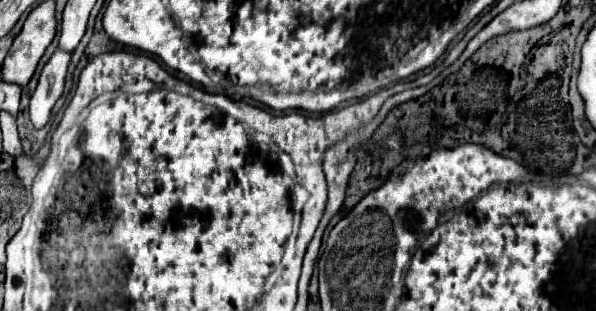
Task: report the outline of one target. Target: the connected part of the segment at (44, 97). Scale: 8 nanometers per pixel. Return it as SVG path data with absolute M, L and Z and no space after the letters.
M57 49L41 71L39 85L37 85L37 89L31 97L31 103L29 103L31 123L37 129L43 127L49 121L49 113L51 113L55 101L63 93L69 61L71 61L71 53L65 53L63 49Z

